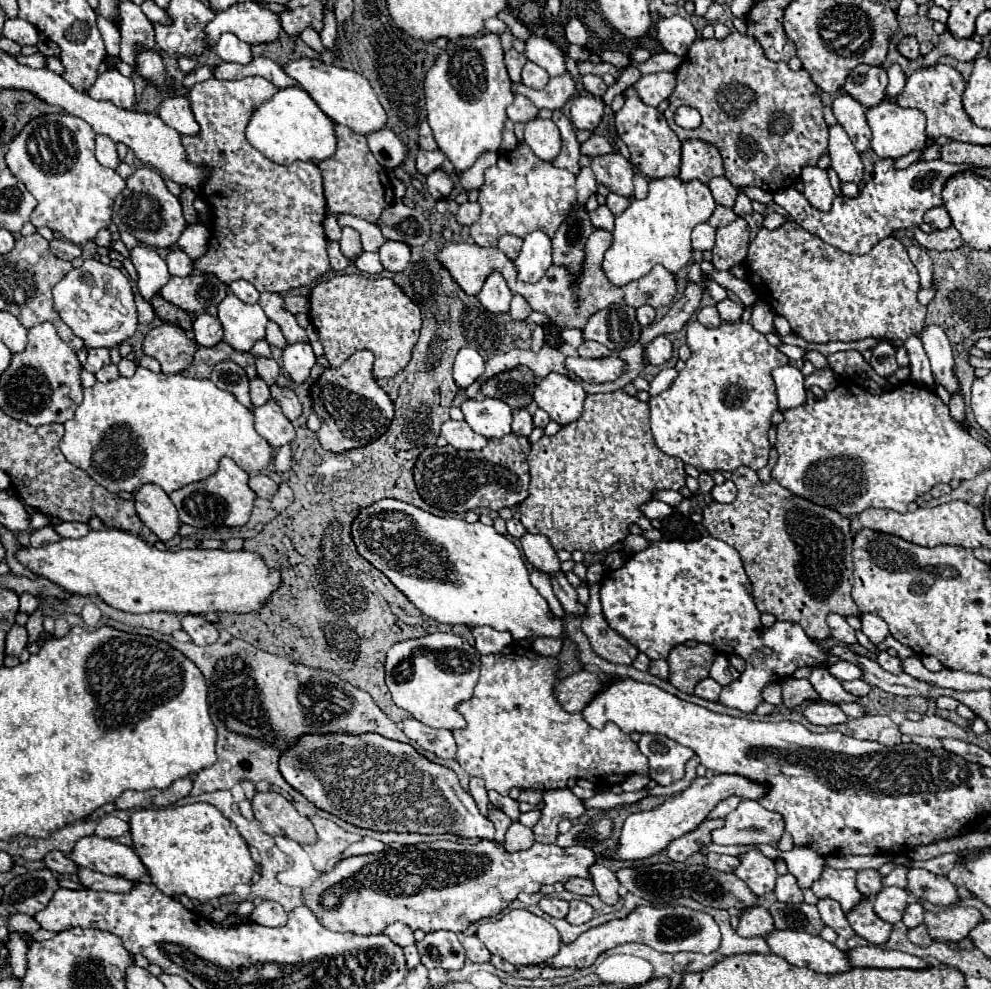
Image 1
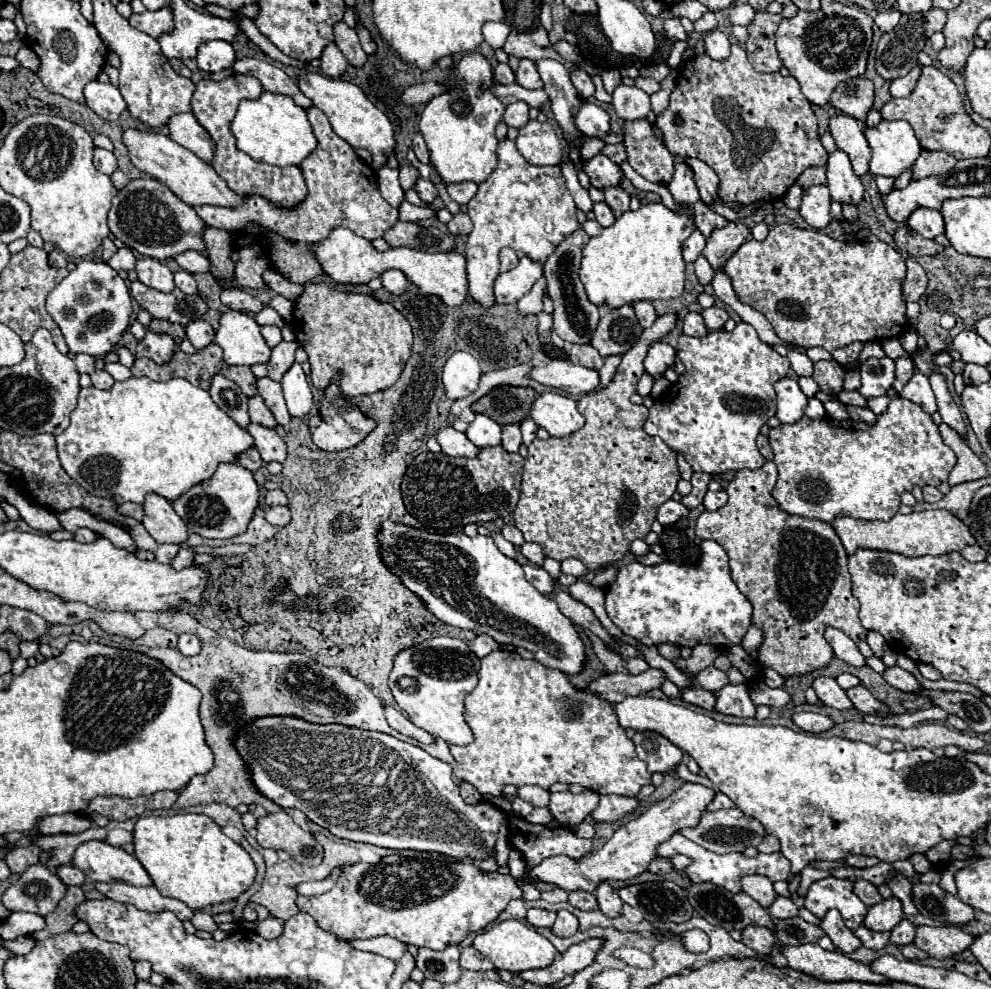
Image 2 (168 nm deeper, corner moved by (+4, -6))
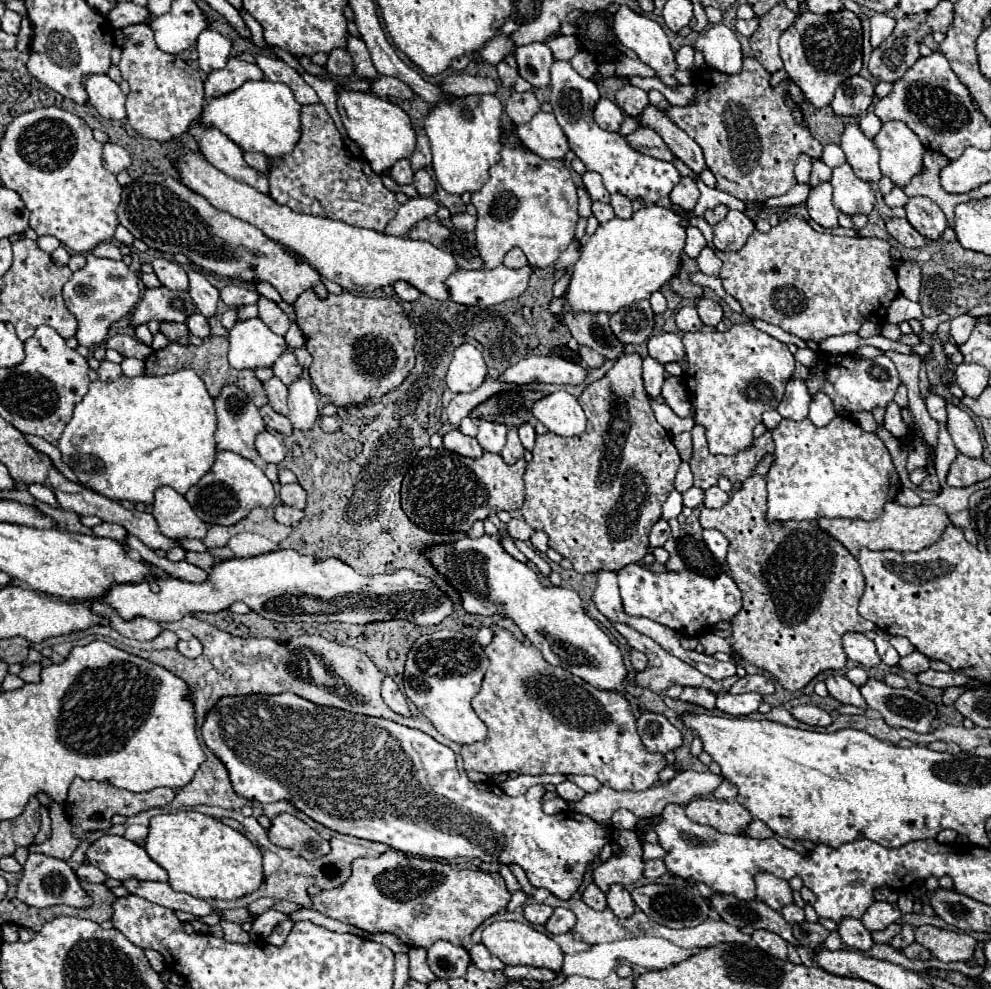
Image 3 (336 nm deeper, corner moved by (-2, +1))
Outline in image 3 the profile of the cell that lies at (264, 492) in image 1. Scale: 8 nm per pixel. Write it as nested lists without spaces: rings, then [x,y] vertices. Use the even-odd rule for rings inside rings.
[[[298,483],[282,485],[282,489],[280,489],[280,499],[282,499],[284,505],[296,507],[296,509],[304,509],[304,505],[306,505],[306,491],[304,491]]]

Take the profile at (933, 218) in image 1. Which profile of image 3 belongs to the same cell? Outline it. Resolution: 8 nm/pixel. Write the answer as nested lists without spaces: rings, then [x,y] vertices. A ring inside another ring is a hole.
[[[912,197],[906,203],[906,219],[920,235],[930,241],[936,241],[948,227],[944,213],[928,197]]]

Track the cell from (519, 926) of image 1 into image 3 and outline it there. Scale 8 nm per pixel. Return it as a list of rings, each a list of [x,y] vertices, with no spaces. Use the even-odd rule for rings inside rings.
[[[496,921],[488,925],[482,933],[482,943],[486,949],[498,957],[506,965],[530,965],[530,967],[546,967],[556,973],[562,969],[564,953],[562,949],[544,933],[538,933],[528,923],[516,923],[516,921]]]

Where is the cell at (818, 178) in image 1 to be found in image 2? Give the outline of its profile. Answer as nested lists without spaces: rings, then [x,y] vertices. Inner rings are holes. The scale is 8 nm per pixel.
[[[814,184],[804,190],[800,216],[812,228],[824,228],[830,224],[830,192],[824,184]]]

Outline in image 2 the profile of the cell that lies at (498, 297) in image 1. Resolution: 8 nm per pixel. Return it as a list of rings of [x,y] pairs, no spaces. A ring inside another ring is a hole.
[[[512,140],[498,144],[498,166],[478,186],[478,194],[468,202],[468,214],[474,222],[466,240],[468,292],[484,308],[494,306],[494,280],[500,274],[500,248],[510,246],[519,258],[530,256],[544,262],[554,248],[582,228],[576,216],[577,207],[566,188],[560,166],[532,166],[518,152]]]

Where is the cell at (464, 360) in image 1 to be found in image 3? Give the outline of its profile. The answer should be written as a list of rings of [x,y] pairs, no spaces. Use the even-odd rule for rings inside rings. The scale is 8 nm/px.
[[[460,345],[446,373],[446,383],[452,393],[468,393],[478,389],[486,379],[486,363],[474,345]]]

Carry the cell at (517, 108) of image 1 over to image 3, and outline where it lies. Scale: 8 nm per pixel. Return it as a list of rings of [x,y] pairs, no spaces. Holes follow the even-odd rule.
[[[512,91],[510,99],[506,103],[506,113],[510,115],[514,125],[528,123],[538,111],[540,111],[540,103],[532,91],[526,91],[526,93]]]

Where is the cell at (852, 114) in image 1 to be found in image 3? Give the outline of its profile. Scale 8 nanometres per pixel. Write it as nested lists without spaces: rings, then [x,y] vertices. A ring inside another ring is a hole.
[[[848,125],[842,133],[842,149],[846,153],[846,163],[854,169],[856,177],[868,183],[878,183],[882,171],[878,167],[876,145],[860,131],[858,125]]]

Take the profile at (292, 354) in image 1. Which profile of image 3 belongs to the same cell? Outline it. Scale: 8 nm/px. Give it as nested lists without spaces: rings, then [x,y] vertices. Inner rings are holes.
[[[300,377],[290,385],[288,409],[290,409],[290,421],[294,429],[308,431],[314,427],[318,419],[318,399],[314,395],[312,383],[306,377]]]

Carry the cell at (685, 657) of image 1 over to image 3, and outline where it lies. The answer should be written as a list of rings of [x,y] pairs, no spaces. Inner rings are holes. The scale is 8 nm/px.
[[[766,455],[762,463],[756,467],[754,475],[744,481],[744,489],[732,493],[730,501],[720,509],[702,507],[700,525],[704,529],[718,529],[730,543],[726,563],[730,569],[730,577],[736,581],[738,589],[742,591],[742,609],[732,617],[732,635],[728,638],[718,637],[714,633],[706,633],[700,637],[704,645],[704,653],[712,655],[716,651],[722,653],[738,653],[744,661],[752,663],[754,667],[766,669],[784,689],[796,691],[806,687],[818,673],[828,669],[842,669],[848,661],[842,649],[842,635],[844,633],[866,633],[876,629],[872,621],[860,617],[858,601],[864,593],[862,571],[858,561],[850,555],[850,551],[838,543],[828,533],[820,531],[812,521],[788,521],[788,523],[766,523],[766,473],[772,465],[774,457]]]

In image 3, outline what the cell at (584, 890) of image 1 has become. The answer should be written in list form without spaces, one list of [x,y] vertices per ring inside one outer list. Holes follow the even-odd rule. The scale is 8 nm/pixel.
[[[590,883],[586,889],[584,889],[584,893],[582,893],[582,901],[588,905],[588,907],[592,907],[594,911],[604,911],[608,905],[606,905],[606,895],[598,889],[598,885],[594,885],[594,883]]]

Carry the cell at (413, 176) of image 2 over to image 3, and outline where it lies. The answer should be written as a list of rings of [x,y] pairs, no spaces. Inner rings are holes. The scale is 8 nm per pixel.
[[[400,159],[398,163],[394,163],[392,169],[390,169],[390,177],[392,177],[398,185],[408,185],[408,183],[412,183],[414,171],[412,171],[412,167],[410,167],[410,161],[408,161],[408,159]]]

